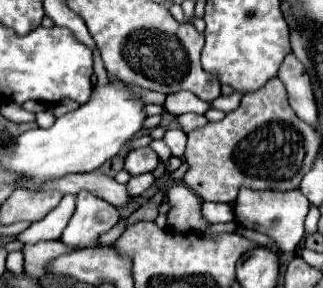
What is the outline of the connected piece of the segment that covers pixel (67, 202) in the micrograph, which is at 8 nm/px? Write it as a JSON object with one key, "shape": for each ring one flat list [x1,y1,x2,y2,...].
{"shape":[[65,194,57,208,53,208,43,220,33,222,27,230,17,234,17,240,23,244,31,244,37,240,57,240,63,228,67,226,69,216,73,214,73,208,75,208,75,196]]}

